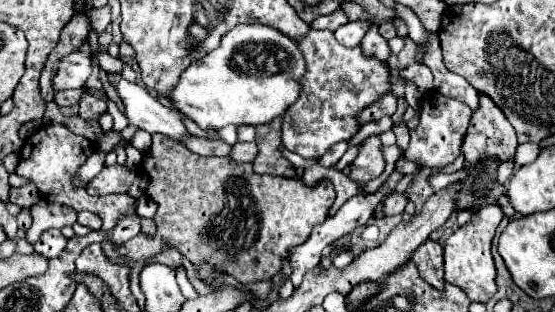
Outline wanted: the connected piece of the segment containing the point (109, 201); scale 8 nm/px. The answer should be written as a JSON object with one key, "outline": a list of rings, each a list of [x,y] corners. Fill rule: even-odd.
{"outline":[[[44,124],[36,134],[32,134],[22,150],[20,150],[20,164],[16,168],[16,174],[32,180],[36,188],[42,192],[42,196],[50,202],[70,206],[76,212],[88,210],[100,216],[102,220],[102,232],[110,232],[120,218],[124,216],[136,216],[136,198],[130,194],[110,194],[110,196],[90,196],[86,190],[86,184],[74,186],[74,176],[80,170],[80,166],[96,152],[96,146],[92,140],[84,136],[76,136],[66,124]]]}

